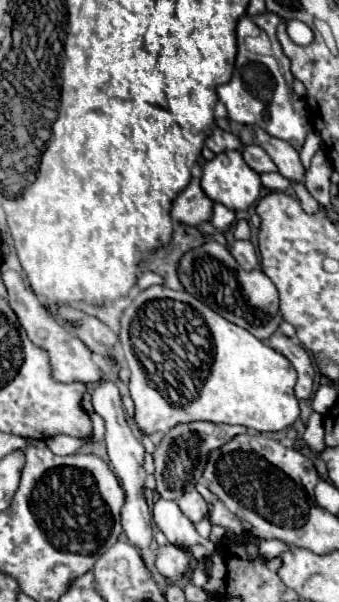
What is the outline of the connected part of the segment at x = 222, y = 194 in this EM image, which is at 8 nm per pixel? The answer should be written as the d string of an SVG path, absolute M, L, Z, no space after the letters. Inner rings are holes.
M229 150L229 152L215 154L215 158L203 166L201 188L213 202L221 202L231 210L247 210L259 200L261 180L259 174L247 166L245 158L241 156L241 150Z

